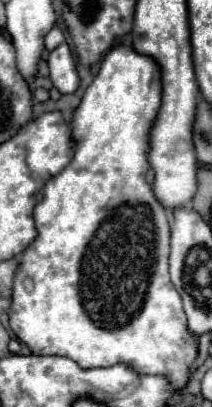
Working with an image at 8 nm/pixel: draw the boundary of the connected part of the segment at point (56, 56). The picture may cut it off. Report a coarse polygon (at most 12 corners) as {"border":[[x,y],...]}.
{"border":[[68,43],[48,57],[50,79],[60,93],[80,85]]}

